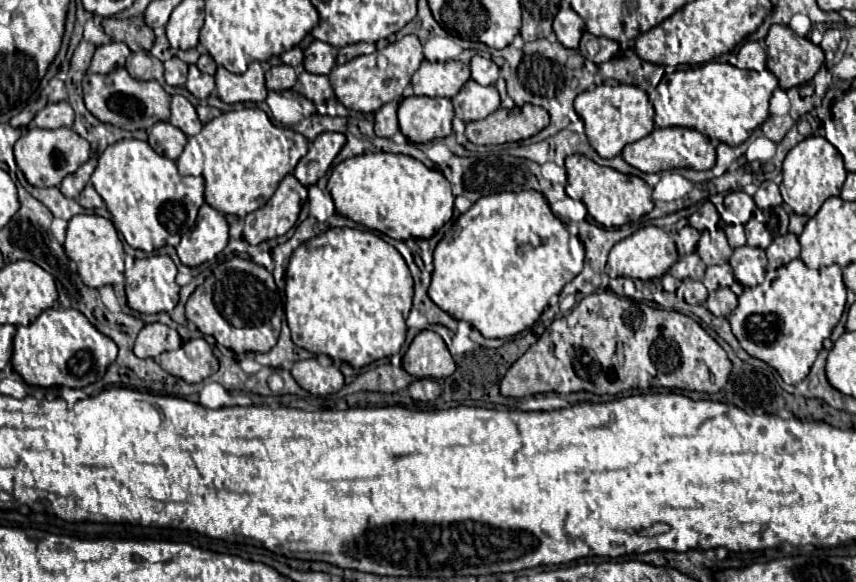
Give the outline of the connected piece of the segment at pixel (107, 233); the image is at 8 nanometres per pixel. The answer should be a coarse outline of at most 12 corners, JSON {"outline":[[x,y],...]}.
{"outline":[[99,215],[69,219],[65,253],[89,287],[119,285],[123,243]]}

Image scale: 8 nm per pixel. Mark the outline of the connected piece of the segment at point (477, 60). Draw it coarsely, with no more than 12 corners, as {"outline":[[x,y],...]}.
{"outline":[[475,55],[471,77],[479,85],[495,85],[499,67]]}

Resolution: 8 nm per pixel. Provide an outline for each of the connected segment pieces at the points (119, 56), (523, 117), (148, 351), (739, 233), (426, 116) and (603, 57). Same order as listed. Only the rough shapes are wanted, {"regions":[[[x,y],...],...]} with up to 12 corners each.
{"regions":[[[125,43],[97,47],[89,73],[125,67]],[[537,105],[499,107],[467,123],[477,145],[527,139],[549,125]],[[163,323],[145,325],[135,355],[159,357],[178,349],[182,339]],[[743,225],[725,226],[724,232],[731,247],[746,244]],[[407,97],[399,129],[413,143],[451,135],[445,97]],[[599,37],[599,53],[595,63],[605,63],[615,57],[619,45],[611,39]]]}

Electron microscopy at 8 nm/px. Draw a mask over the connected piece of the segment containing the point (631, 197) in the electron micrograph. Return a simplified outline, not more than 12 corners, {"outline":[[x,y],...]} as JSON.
{"outline":[[585,155],[565,159],[572,199],[603,227],[653,209],[651,187]]}

